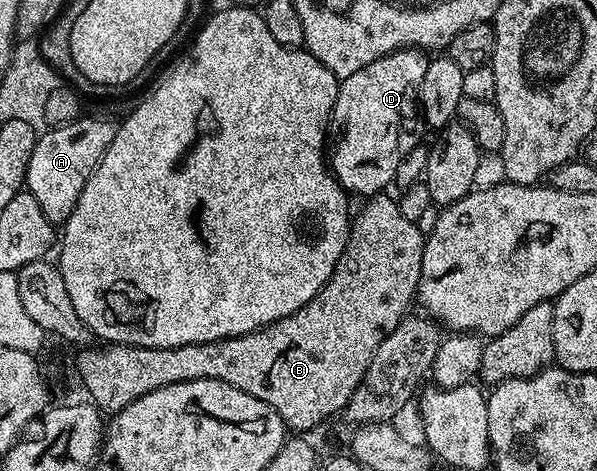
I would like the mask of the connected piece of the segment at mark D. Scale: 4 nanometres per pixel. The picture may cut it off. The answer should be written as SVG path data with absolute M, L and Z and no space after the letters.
M398 48L392 54L371 64L356 74L345 73L341 77L334 109L330 111L328 136L332 143L328 148L328 167L333 172L341 188L347 193L354 192L361 198L369 198L387 191L395 183L397 166L404 161L410 150L420 144L420 105L418 91L424 82L424 70L428 63L425 51L418 48Z

